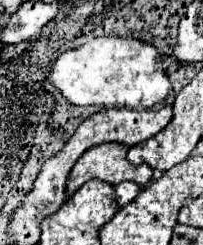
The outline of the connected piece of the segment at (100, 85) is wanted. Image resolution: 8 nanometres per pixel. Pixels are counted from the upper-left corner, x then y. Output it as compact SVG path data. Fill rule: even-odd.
M97 36L61 54L51 68L49 80L73 106L143 110L161 104L171 90L171 82L161 68L159 52L149 44L119 36Z

